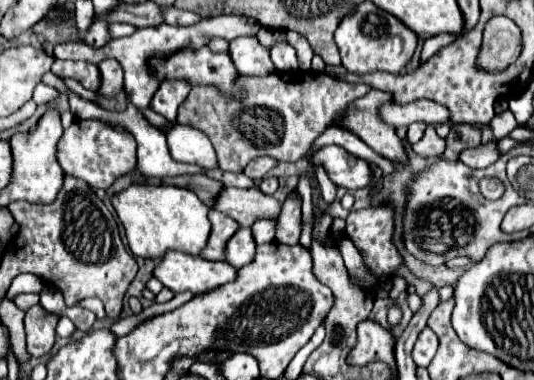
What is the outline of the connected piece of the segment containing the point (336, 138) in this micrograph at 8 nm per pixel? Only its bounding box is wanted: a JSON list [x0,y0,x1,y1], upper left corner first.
[315,128,393,174]

